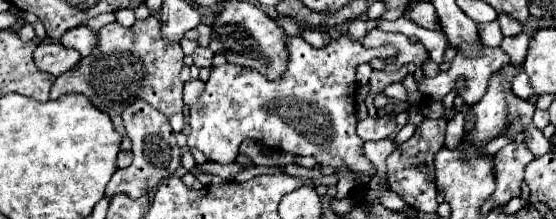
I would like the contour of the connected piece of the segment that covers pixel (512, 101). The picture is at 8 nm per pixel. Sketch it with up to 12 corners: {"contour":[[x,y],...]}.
{"contour":[[507,92],[507,126],[515,120],[529,126],[533,104]]}

